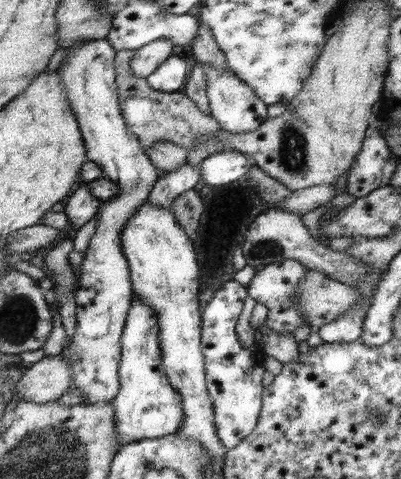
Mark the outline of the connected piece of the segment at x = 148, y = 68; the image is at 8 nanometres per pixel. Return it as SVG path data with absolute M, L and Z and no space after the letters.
M168 38L154 40L136 50L134 57L129 60L129 70L133 76L146 79L153 74L170 55L176 44Z

